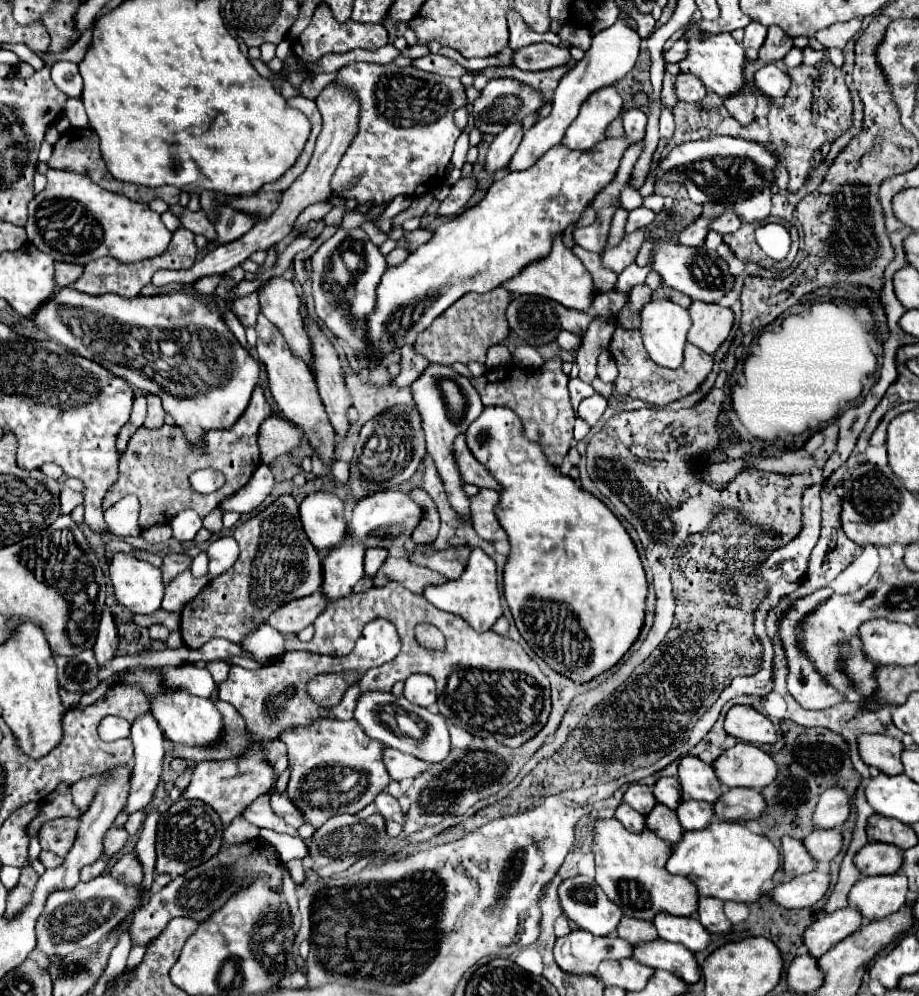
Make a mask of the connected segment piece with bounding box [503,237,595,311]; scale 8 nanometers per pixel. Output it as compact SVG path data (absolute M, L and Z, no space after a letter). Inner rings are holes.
M555 237L551 253L543 257L543 261L533 261L531 265L527 265L527 269L523 269L523 273L517 273L515 277L511 277L511 281L505 281L503 287L521 295L541 295L541 297L559 301L569 309L579 309L579 311L591 311L591 301L595 297L591 273L571 253L571 249L567 249L561 243L561 237Z

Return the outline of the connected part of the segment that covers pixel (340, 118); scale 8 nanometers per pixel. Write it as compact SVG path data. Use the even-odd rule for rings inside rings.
M327 85L319 97L315 99L321 115L323 115L323 129L317 137L317 145L315 145L315 151L313 151L313 157L307 165L307 169L295 179L295 183L283 193L283 199L277 207L277 211L263 223L255 223L251 227L251 231L247 231L243 237L227 243L227 245L219 245L215 247L213 251L205 253L203 257L199 257L195 261L195 265L191 269L165 269L165 271L157 271L155 277L153 277L153 285L155 287L165 287L169 283L193 283L197 281L199 277L205 277L205 275L213 275L213 273L225 273L229 269L233 269L235 265L243 263L253 251L259 251L259 249L269 249L273 245L277 245L281 239L285 239L289 233L291 233L291 225L293 221L297 219L297 215L313 205L313 203L319 203L319 201L327 201L327 197L331 197L331 187L329 187L329 181L343 157L343 153L347 151L347 145L351 143L351 137L355 135L355 123L357 123L357 111L359 111L359 103L355 101L355 95L351 91L343 91L343 89L335 89L331 85Z

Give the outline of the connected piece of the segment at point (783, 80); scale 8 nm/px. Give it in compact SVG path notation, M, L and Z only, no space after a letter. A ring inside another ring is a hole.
M765 65L755 73L755 89L771 101L785 97L789 85L791 85L789 75L781 71L777 65Z

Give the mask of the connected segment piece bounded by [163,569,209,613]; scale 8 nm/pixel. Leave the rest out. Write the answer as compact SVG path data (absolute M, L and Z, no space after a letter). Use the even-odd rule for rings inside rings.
M189 569L183 571L181 575L177 575L171 581L171 585L167 585L165 597L163 597L163 609L171 611L171 613L179 613L183 609L183 605L187 601L191 601L207 583L209 583L207 575L195 577Z

